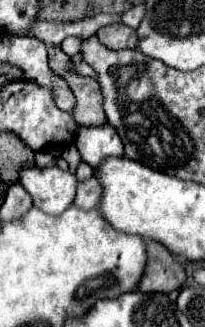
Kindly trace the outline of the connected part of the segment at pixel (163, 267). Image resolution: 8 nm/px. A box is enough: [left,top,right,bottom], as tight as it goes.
[138,241,186,293]

